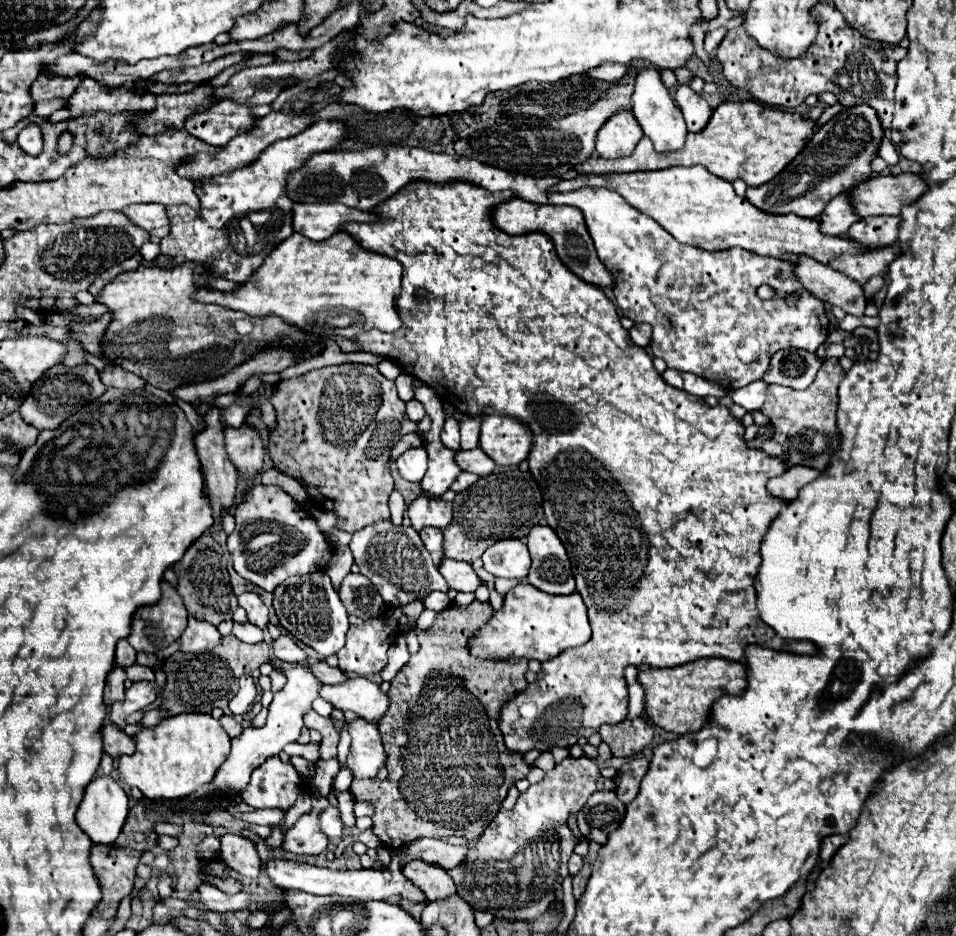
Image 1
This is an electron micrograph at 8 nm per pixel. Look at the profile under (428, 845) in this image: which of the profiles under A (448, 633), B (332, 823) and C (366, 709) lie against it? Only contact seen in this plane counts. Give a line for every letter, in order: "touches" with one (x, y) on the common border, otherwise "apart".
A: touches (420, 837)
B: apart
C: apart

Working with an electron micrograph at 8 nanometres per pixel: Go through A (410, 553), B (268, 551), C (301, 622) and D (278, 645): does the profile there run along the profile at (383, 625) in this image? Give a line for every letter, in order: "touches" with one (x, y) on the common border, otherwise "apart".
A: touches (405, 604)
B: apart
C: touches (345, 634)
D: apart

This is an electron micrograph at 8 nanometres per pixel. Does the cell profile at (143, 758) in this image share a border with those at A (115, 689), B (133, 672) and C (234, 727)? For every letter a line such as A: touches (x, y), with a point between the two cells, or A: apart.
A: apart
B: apart
C: touches (224, 729)

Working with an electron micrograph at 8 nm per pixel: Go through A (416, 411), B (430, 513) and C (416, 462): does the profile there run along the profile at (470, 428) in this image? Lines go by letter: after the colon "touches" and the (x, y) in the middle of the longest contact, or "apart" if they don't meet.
A: apart
B: apart
C: apart

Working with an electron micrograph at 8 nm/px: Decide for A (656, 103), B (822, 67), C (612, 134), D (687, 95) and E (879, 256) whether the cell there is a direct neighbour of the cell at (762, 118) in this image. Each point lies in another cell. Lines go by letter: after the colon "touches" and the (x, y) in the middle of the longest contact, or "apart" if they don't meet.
A: touches (664, 151)
B: touches (774, 105)
C: touches (620, 157)
D: touches (705, 126)
E: touches (660, 169)

